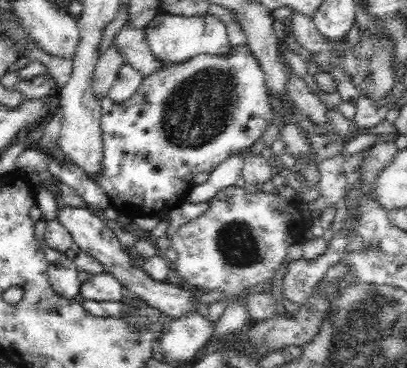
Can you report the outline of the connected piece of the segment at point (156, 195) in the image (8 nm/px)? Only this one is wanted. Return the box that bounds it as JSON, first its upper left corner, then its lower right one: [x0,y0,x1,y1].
[100,45,275,220]

